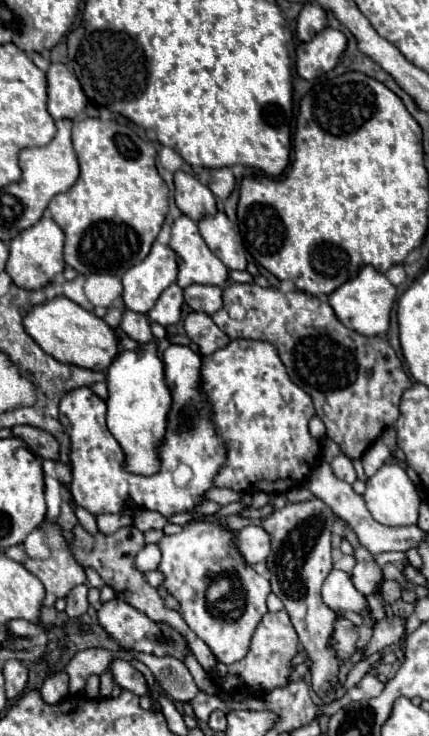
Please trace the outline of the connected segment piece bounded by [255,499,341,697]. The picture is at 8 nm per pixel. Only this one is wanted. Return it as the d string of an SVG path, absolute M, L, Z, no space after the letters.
M319 499L305 503L287 503L283 509L275 511L265 519L255 519L273 535L273 551L267 559L269 581L273 593L285 603L285 611L299 635L301 647L309 653L311 687L317 697L325 697L339 683L341 659L331 647L331 637L335 631L337 613L331 611L321 599L321 585L329 575L331 563L331 529L337 515L325 507Z

